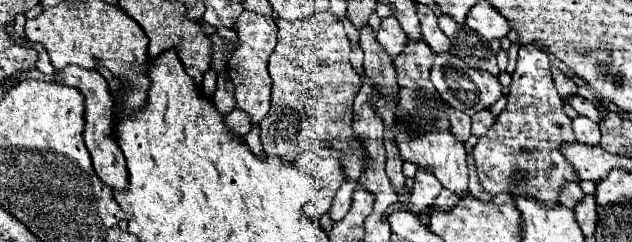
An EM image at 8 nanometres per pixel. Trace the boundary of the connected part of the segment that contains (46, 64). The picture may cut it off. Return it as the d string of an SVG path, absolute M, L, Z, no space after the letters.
M25 38L22 43L22 46L33 48L38 53L38 61L36 62L36 68L45 74L53 74L54 68L51 66L49 55L47 54L47 51L41 44L37 44L34 42L31 42L28 38Z

